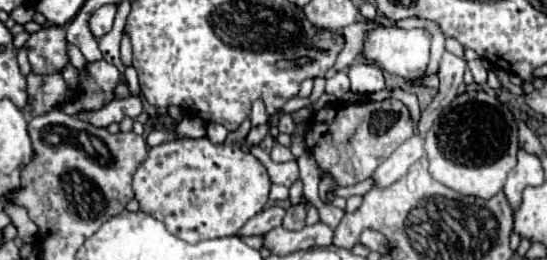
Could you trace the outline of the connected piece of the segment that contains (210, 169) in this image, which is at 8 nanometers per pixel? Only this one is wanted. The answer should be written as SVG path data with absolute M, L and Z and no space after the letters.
M208 138L172 140L150 148L148 158L138 168L132 182L136 200L140 202L142 210L164 222L172 234L176 234L186 242L200 242L208 238L238 234L240 226L244 226L268 202L270 184L272 182L268 178L268 172L256 156L242 152L238 144L234 146L212 144Z

